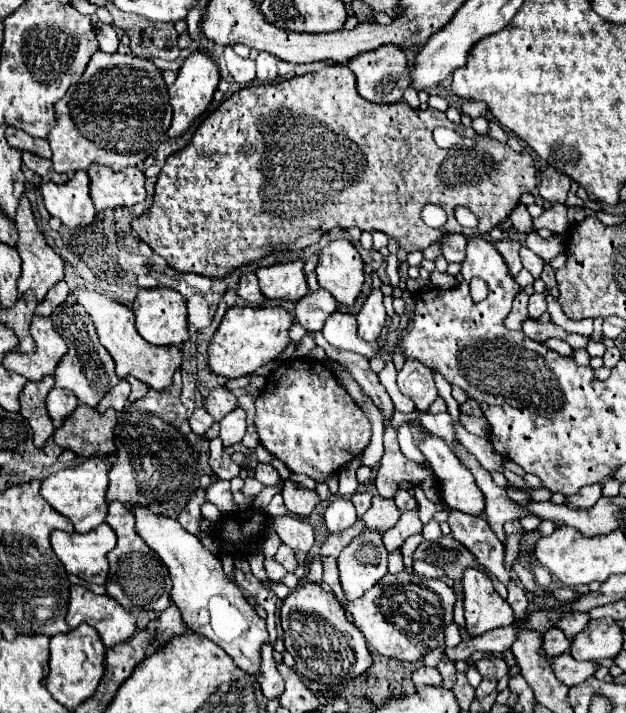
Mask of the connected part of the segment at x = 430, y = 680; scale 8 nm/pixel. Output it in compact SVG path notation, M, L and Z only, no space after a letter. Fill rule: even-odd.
M420 666L412 674L412 682L416 684L416 688L422 688L422 686L442 686L440 672L436 672L436 668L426 668L426 666Z

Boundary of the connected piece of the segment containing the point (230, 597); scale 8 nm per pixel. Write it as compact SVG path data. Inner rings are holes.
M134 506L132 514L136 516L138 536L162 558L162 562L170 570L170 598L180 608L184 622L192 628L192 632L202 634L218 644L240 670L248 674L258 674L260 646L268 640L266 624L244 600L242 590L226 578L220 558L206 550L200 538L184 530L176 518L154 514L146 506Z

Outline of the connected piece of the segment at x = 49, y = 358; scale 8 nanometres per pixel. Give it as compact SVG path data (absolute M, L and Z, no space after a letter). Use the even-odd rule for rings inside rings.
M34 316L32 320L34 328L34 342L36 350L34 354L22 354L22 352L6 352L2 364L4 368L22 374L26 380L40 380L46 374L52 374L58 360L66 354L66 342L60 338L60 334L54 330L52 320L46 316Z

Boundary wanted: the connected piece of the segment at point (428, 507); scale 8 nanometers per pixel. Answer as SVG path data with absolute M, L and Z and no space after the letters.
M413 486L413 488L418 502L418 515L423 524L427 524L432 519L433 514L437 511L448 512L448 514L452 512L444 502L440 502L440 504L430 502L420 487Z

